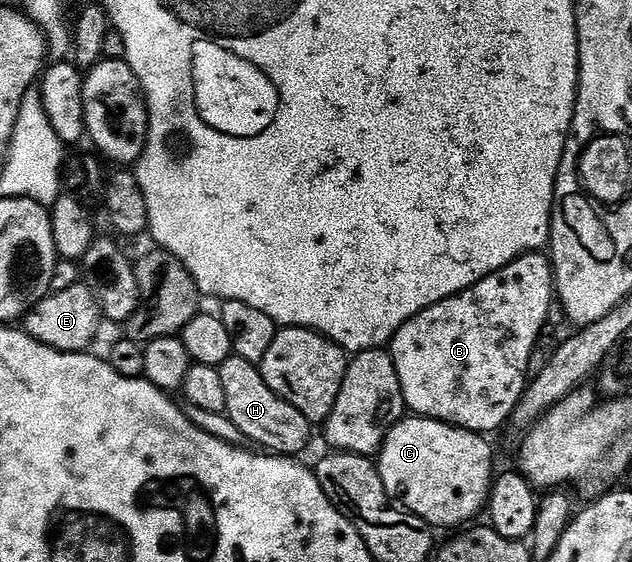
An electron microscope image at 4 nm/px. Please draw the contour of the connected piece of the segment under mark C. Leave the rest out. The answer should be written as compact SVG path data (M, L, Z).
M408 415L389 430L383 447L377 453L379 477L385 490L396 504L417 514L436 530L455 528L458 524L470 525L475 515L482 513L491 499L491 485L497 475L495 452L486 435L445 424L441 420L429 420L425 416Z

